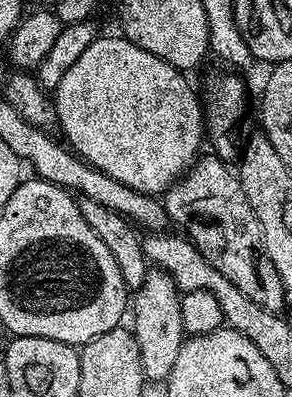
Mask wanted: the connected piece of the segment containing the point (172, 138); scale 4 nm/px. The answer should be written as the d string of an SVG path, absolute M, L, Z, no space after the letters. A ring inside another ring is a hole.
M116 35L109 39L97 37L90 49L66 69L66 77L54 88L56 123L64 130L67 146L90 166L138 193L159 196L191 168L201 154L200 142L206 139L202 99L197 88L195 91L188 84L189 76L185 72Z

